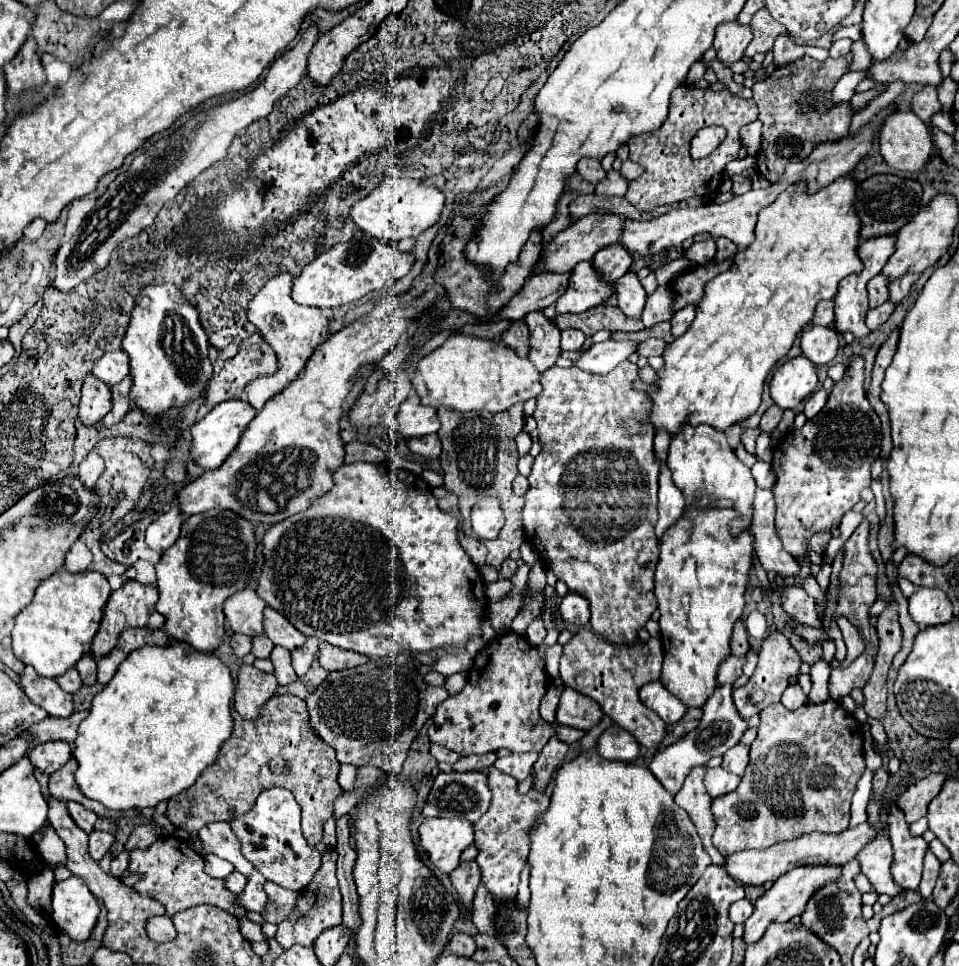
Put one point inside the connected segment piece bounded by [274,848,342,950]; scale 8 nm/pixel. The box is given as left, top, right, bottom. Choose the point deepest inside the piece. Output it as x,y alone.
319,906

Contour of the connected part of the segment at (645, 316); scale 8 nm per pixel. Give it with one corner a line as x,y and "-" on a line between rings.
658,286
656,292
646,298
642,310
642,322
646,328
650,328
670,318
672,318
672,292
668,290
668,286

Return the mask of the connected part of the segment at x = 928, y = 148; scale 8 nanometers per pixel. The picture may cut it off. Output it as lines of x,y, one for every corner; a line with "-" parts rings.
896,110
884,118
878,134
880,154
888,166
918,172
928,164
932,152
932,138
928,128
916,114

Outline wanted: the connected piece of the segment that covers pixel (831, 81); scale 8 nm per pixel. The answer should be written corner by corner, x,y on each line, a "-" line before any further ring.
808,56
776,68
774,74
752,86
754,100
760,110
762,120
762,148
758,152
758,172
768,182
780,180
786,164
808,158
808,154
822,142
838,142
848,136
852,122
852,112
848,104
832,106
832,88
842,74
848,72
852,56
828,58
824,62
812,60

